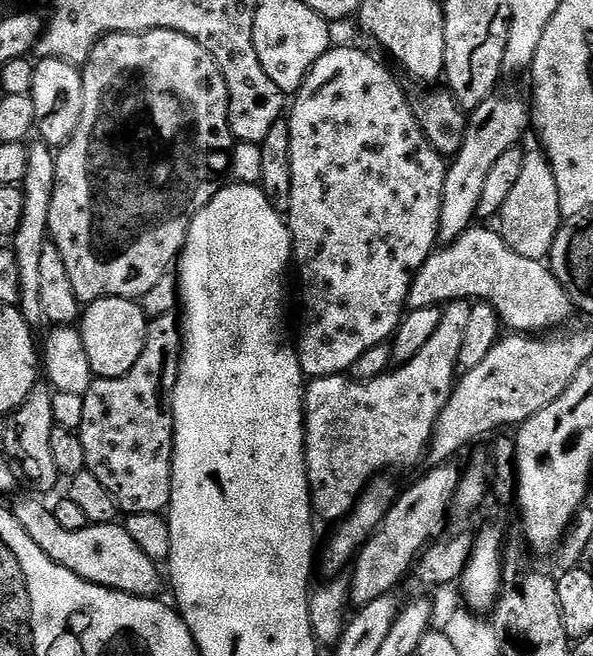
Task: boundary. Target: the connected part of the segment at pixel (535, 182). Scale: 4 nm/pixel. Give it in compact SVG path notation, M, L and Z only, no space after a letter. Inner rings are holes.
M529 151L522 162L522 174L506 198L498 217L498 231L503 240L522 258L544 260L554 246L562 217L558 206L558 184L554 182L554 170L543 151Z

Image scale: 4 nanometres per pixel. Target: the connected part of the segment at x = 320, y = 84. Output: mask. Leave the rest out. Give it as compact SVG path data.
M333 46L308 71L308 77L294 93L293 102L286 119L290 130L290 206L286 213L288 229L292 235L292 254L294 268L300 271L300 288L304 291L304 325L300 328L300 341L294 347L300 356L300 365L305 377L338 376L347 373L370 350L379 344L386 344L396 334L400 321L406 315L406 305L410 286L422 270L422 266L430 259L438 248L438 222L442 214L442 186L446 182L448 164L445 157L435 152L424 136L420 123L416 120L413 101L408 100L406 93L400 89L398 81L384 64L379 64L372 56L359 52L356 48L339 48Z

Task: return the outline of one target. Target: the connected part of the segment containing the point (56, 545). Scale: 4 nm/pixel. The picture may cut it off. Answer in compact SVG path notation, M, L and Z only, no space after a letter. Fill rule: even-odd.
M20 500L11 505L11 510L22 530L26 530L26 534L30 534L32 541L38 545L38 550L42 550L46 558L58 562L58 566L70 570L70 574L78 574L78 578L86 582L131 596L156 598L161 595L161 565L142 554L138 542L130 538L123 523L89 524L82 530L66 530L58 526L58 518L54 518L52 508L40 500Z

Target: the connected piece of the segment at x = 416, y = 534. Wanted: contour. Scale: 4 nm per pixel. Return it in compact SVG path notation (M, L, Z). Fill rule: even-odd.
M449 462L429 467L429 472L421 480L414 481L405 492L403 489L392 503L386 518L382 518L372 537L357 552L350 574L350 604L353 609L375 602L377 598L393 595L397 591L396 587L403 582L404 575L413 571L414 565L433 539L432 531L443 520L444 511L449 511L456 482L462 476L461 469L456 469L454 465Z

